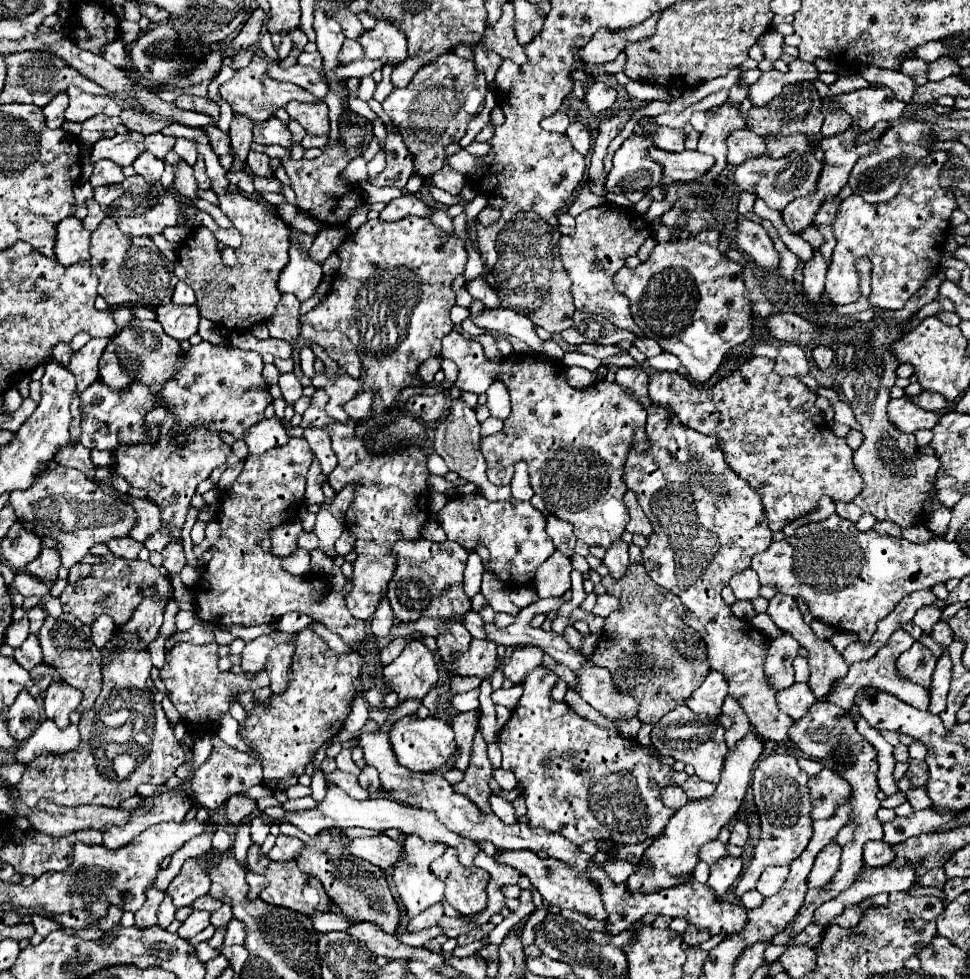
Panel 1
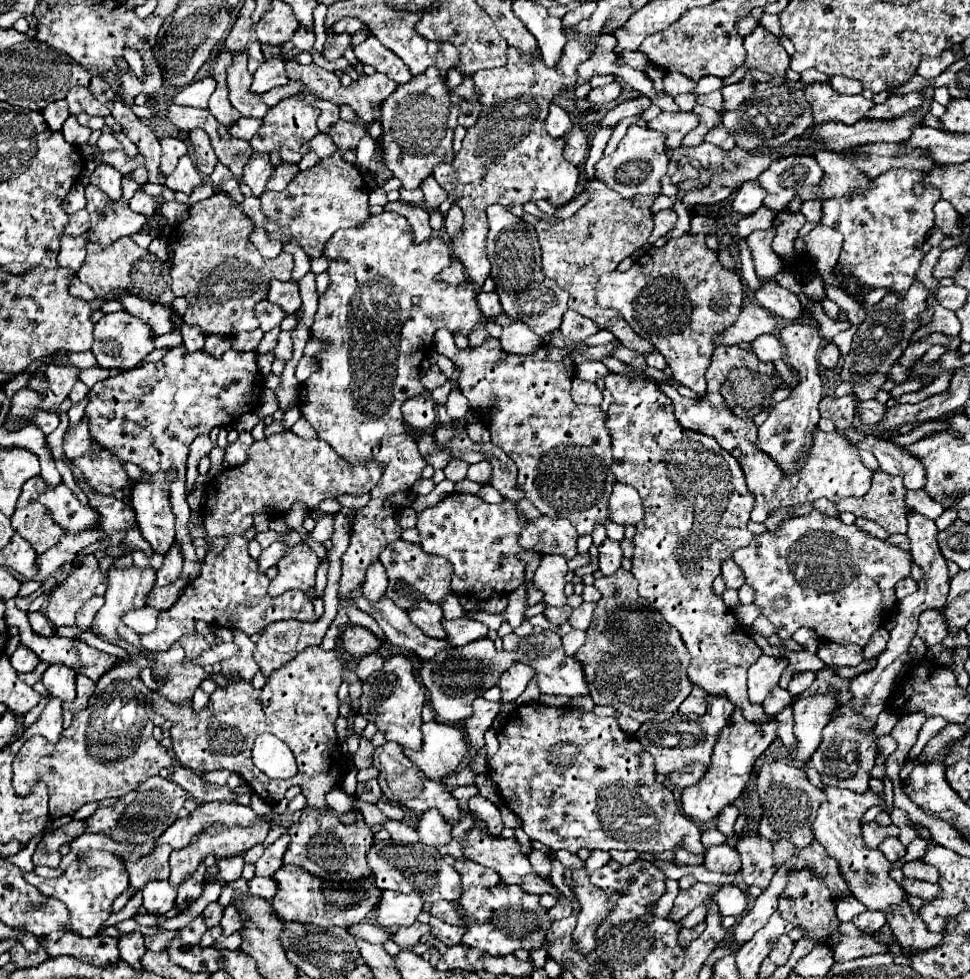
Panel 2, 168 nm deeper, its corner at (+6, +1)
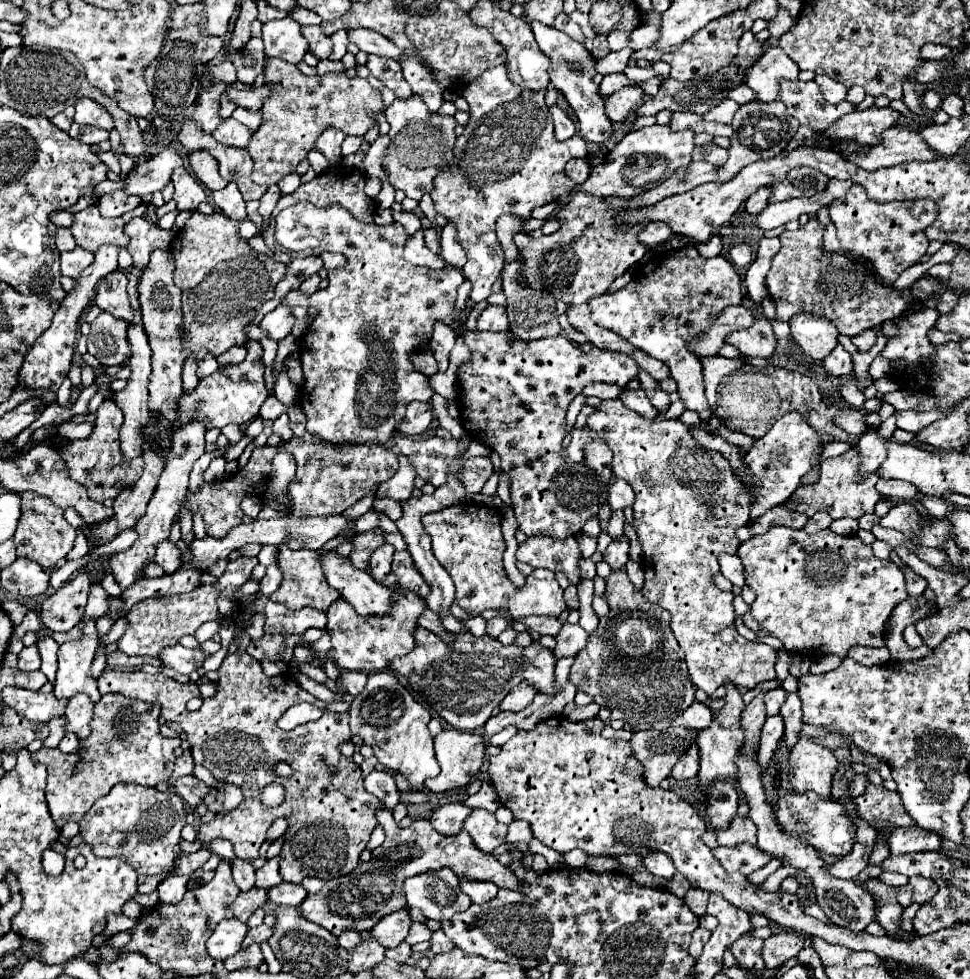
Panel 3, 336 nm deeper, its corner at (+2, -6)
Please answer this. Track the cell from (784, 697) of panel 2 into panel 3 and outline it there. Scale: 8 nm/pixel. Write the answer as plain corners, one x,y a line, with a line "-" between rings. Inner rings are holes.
779,686
779,688
775,688
775,690
769,690
767,694
765,694
765,712
767,712
767,716
775,716
775,714
779,714
779,708
781,708
781,704
783,704
783,700
787,698
787,692

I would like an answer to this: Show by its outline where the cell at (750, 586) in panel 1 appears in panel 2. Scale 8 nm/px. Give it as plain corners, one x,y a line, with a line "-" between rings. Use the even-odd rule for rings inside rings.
727,559
727,561
723,563
723,573
721,573
721,577
723,577
727,589
739,589
741,585
745,585
743,571
735,565
733,559

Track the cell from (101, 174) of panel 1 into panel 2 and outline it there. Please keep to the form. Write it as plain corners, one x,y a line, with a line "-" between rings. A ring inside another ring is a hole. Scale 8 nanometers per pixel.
107,163
97,165
89,181
99,189
103,189
111,199
121,197
121,173
113,165
107,165

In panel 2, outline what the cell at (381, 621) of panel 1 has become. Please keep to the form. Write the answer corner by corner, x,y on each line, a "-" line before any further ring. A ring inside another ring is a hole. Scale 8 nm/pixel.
375,561
369,569
367,569
367,579
363,583
363,595
371,601
371,605
375,605
383,595
385,595
385,589
387,589
387,573
383,571
381,563

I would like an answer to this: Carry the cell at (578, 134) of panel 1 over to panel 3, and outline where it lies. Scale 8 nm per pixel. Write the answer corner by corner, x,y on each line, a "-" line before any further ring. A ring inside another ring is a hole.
587,158
583,160
571,160
567,166
565,166
565,174
575,182
575,184
583,184
589,174
591,174
591,166
587,162

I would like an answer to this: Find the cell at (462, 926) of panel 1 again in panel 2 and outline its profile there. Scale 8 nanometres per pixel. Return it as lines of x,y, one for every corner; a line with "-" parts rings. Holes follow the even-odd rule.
415,921
415,923
409,925
409,927
399,927
399,931
395,933
393,941
395,941
399,947
411,947
411,945
415,945
425,933
431,933
431,925
429,925
429,923

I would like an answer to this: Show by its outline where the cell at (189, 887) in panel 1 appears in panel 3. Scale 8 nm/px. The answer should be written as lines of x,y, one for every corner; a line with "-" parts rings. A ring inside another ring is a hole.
235,652
225,658
219,668
217,684
217,694
203,698
203,706
195,712
187,710
187,702
193,696
201,696
199,688
191,690
189,684
179,684
163,674
127,674
105,668
99,678
99,692
123,694
143,702
157,700
161,704
161,716
169,722
179,722
181,730
187,734
193,760
205,766
217,780
231,782
243,790
245,798
235,810
217,814
213,822
199,828
197,838
203,844
215,838
225,838
233,844
237,858
253,862
259,856
259,848
271,822
283,818
287,806
291,806
287,816
289,826
283,836
283,880
295,884
301,884
307,876
331,880
355,870
359,854
365,850
367,840
377,826
375,812
385,808
385,804
363,788
361,768
351,758
341,756
337,748
341,742
347,742
347,714
331,714
325,702
305,692
289,674
267,678
261,664
247,652
-
299,702
309,702
321,708
323,716
315,722
283,732
277,726
277,720
289,706
-
279,762
289,764
293,774
287,778
277,776
273,768
-
271,782
279,782
285,788
285,806
281,804
273,810
265,808
259,800
261,790

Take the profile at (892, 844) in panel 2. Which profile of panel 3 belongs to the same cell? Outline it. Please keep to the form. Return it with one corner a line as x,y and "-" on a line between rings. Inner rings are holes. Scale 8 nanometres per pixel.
919,826
909,828
895,828
889,838
889,848
893,854
907,854
907,852
927,852
937,850
941,846
943,836
933,830
923,830

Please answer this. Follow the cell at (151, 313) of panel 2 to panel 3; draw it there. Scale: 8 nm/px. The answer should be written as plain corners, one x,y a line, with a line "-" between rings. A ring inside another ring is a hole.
111,272
99,280
93,304
105,312
117,316
117,318
131,322
133,312
131,312
125,288
127,288
125,274
123,272

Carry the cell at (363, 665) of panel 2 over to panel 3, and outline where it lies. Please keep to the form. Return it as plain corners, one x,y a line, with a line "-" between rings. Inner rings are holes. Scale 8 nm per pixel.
341,672
339,674
339,686
351,696
357,696
363,690
365,682
367,682
365,672

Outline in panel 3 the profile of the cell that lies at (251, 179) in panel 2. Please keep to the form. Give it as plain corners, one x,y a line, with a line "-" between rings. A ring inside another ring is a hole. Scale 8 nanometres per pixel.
277,184
269,186
269,190
263,194
263,198
261,198
261,206
259,206
259,214
263,216
265,224
269,222
271,212
273,212
273,208
275,208
275,204
277,204
279,198
281,198
281,192
279,192
279,186
277,186

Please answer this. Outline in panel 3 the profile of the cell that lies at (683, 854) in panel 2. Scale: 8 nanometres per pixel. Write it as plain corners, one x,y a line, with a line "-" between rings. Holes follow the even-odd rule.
655,852
655,854
647,854
643,858
643,866
653,874
653,876
661,876
661,878
671,878
675,874
675,866
671,862
671,858
663,852

